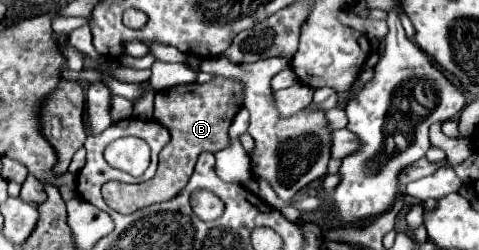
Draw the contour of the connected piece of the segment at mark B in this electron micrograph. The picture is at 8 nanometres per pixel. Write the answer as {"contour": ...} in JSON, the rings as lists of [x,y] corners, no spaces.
{"contour":[[[213,77],[209,83],[193,83],[193,85],[177,85],[165,91],[155,93],[155,113],[153,117],[165,125],[171,133],[171,141],[161,149],[159,153],[159,167],[155,177],[149,181],[127,185],[127,183],[105,183],[101,192],[107,205],[119,213],[133,213],[141,207],[163,203],[173,197],[177,197],[195,167],[197,157],[203,151],[221,151],[229,143],[227,129],[235,117],[235,113],[241,109],[243,97],[241,97],[241,85],[237,81],[229,81],[223,77]]]}

